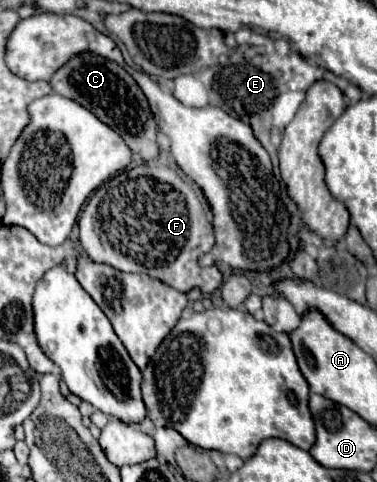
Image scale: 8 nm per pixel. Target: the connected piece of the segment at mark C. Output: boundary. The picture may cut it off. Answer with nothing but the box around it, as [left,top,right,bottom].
[51,53,159,163]

